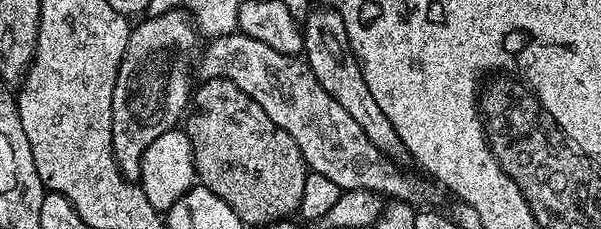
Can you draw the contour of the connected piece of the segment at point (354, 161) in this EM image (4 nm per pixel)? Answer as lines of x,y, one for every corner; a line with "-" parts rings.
240,32
224,34
206,43
195,63
196,73
202,79
226,78
231,80
231,84
235,84
235,88
243,88
243,92
247,92
247,96
251,96
251,100
255,100
259,108
263,108
263,112
267,112
267,116
271,116
271,120
275,120
275,124
279,124
279,128
283,128
283,132
287,132
287,136
291,136
291,140
299,144
299,152
303,152
305,163
309,165
312,173
327,176
327,180
331,180
340,190
373,190
382,196
410,204
436,203
433,201
437,198
438,187
424,177
421,179
408,174
405,168
391,161
383,152
379,152
379,148
375,148
375,144
367,140
363,128
359,128
359,124
351,120
351,115
335,100
331,100
323,84
315,80
315,72
311,72
304,57
275,52
275,48
263,44
260,40
251,40
251,36

